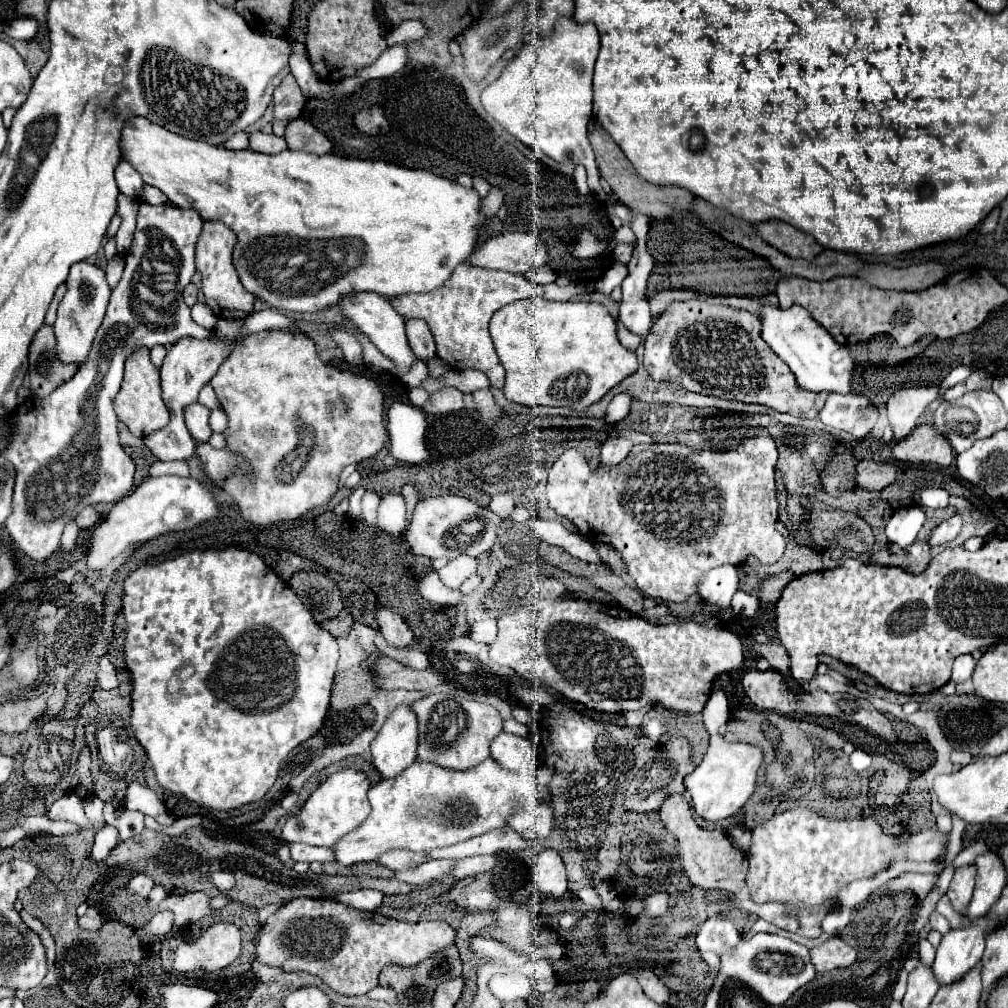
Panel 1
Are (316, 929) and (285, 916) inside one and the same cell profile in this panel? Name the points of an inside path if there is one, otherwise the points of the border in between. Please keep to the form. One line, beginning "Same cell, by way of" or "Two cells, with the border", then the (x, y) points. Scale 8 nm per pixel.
Same cell, by way of (300, 924)

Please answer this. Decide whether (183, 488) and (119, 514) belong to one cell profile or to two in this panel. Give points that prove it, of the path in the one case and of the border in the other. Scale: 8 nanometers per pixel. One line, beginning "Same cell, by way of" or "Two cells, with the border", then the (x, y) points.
Same cell, by way of (151, 504)

